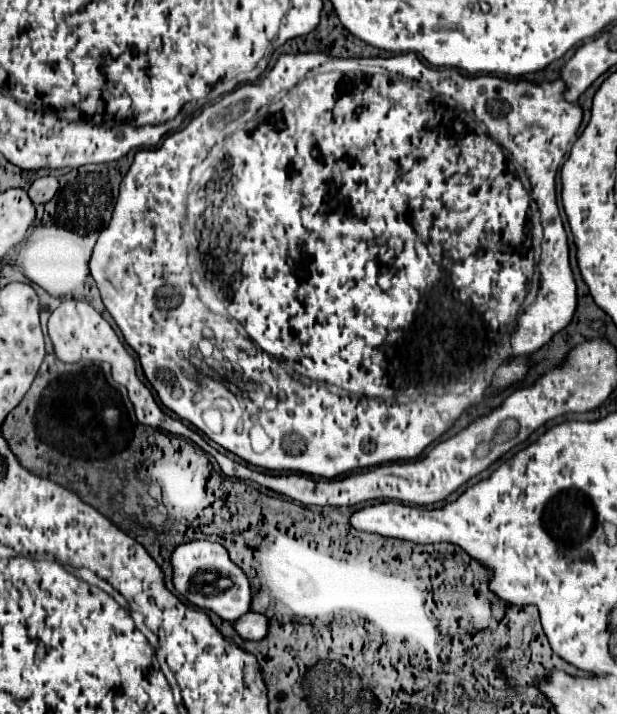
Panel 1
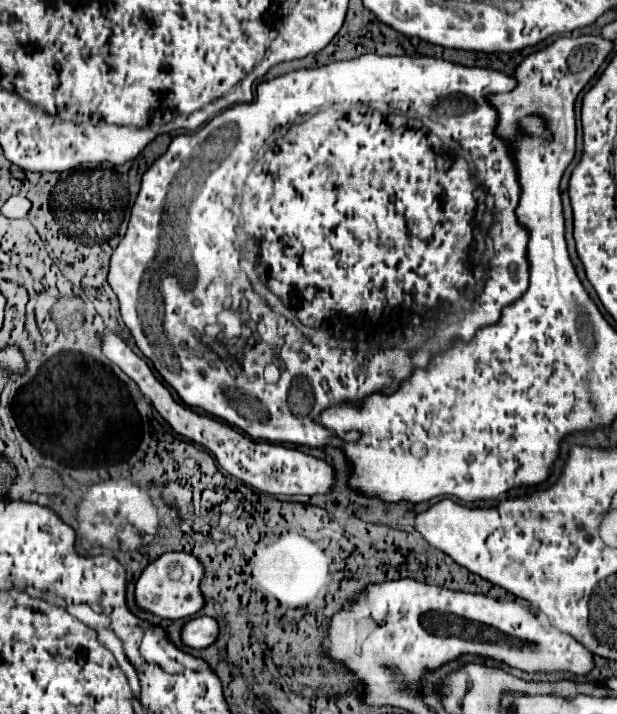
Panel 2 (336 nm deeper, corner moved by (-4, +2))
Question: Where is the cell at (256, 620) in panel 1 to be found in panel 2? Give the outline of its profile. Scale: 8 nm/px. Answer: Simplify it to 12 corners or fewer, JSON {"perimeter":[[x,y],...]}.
{"perimeter":[[196,617],[184,625],[182,643],[204,649],[216,641],[214,617]]}

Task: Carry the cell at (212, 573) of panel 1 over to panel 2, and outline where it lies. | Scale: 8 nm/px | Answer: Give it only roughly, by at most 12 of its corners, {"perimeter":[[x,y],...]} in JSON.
{"perimeter":[[172,551],[136,583],[138,607],[184,619],[204,607],[204,565]]}

